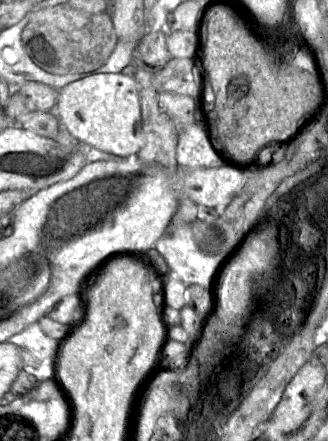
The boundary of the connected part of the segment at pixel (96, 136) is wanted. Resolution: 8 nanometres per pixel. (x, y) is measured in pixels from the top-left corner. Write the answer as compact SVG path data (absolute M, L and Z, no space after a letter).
M100 73L59 90L54 113L79 142L118 157L137 155L144 145L139 89L134 77Z

